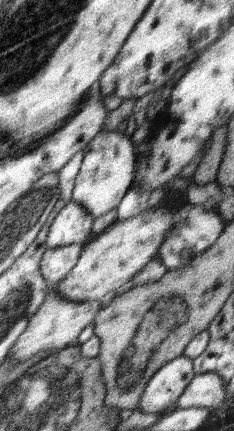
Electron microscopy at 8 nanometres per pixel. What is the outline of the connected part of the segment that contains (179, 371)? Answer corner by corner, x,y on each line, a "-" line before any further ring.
180,356
169,361
148,381
135,408
143,413
170,411
177,407
180,396
196,374
195,361
189,357

